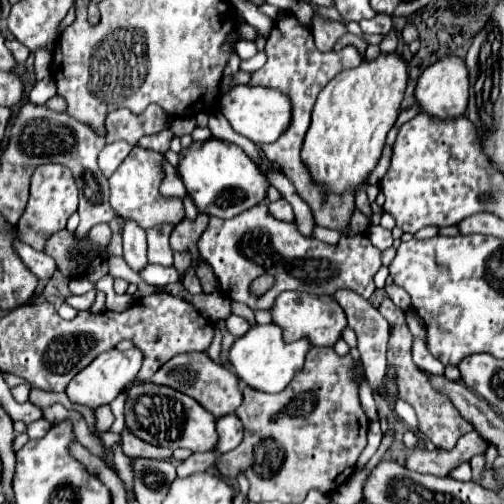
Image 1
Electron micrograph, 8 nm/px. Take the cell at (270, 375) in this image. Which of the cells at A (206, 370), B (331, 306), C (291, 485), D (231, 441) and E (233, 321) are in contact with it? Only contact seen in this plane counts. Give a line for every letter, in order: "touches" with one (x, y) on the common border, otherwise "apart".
A: touches (235, 375)
B: touches (293, 340)
C: touches (285, 386)
D: apart
E: touches (244, 334)

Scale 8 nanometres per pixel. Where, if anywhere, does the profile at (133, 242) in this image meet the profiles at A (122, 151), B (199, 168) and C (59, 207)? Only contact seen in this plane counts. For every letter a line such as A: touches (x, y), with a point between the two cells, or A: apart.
A: apart
B: apart
C: apart

